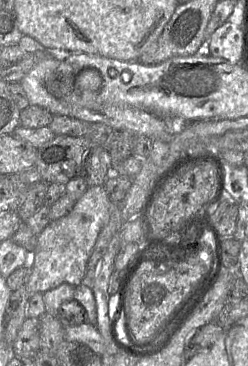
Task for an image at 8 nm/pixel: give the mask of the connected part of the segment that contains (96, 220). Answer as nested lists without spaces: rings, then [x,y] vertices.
[[[103,186],[88,187],[66,216],[48,224],[38,235],[36,248],[29,261],[31,274],[25,287],[30,295],[44,293],[62,283],[74,287],[82,284],[87,261],[100,231],[110,218],[113,205],[119,204],[110,201]]]

